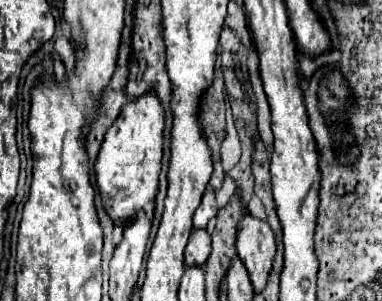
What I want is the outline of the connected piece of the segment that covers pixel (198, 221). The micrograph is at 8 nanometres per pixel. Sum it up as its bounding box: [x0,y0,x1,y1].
[194,189,218,227]

